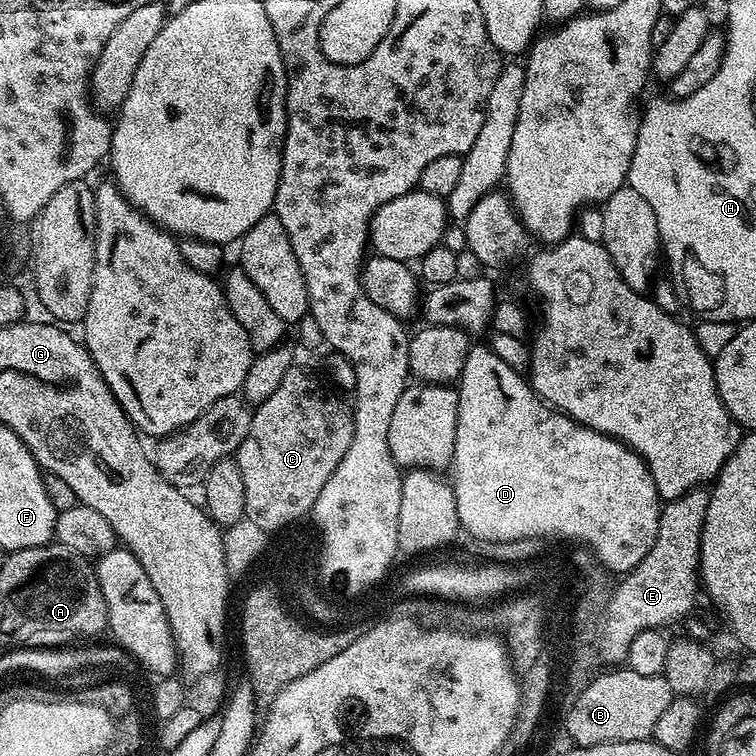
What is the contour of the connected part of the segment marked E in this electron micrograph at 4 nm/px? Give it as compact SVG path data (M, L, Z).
M691 488L682 498L667 501L660 509L658 534L654 546L638 562L638 566L611 589L611 596L598 628L598 648L608 660L624 662L628 659L630 642L642 630L663 629L664 624L683 621L693 611L698 592L700 571L700 539L706 522L706 506L710 506L709 489Z

